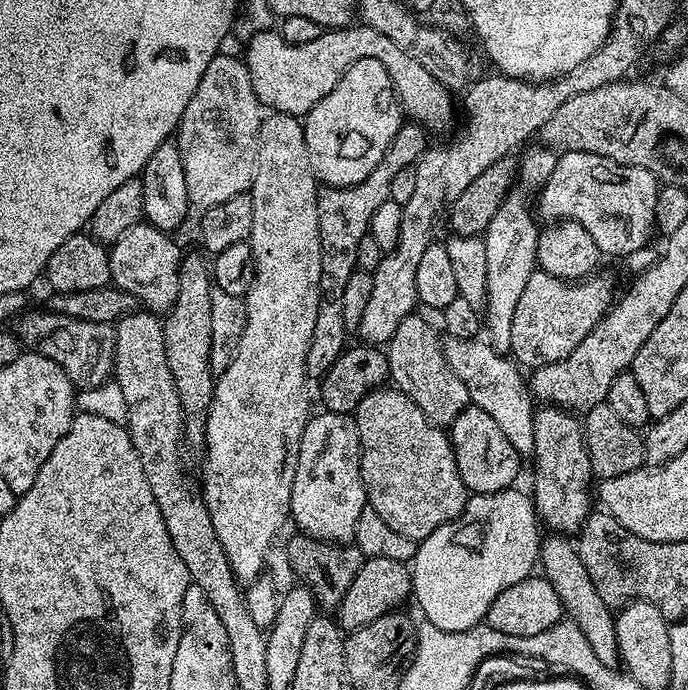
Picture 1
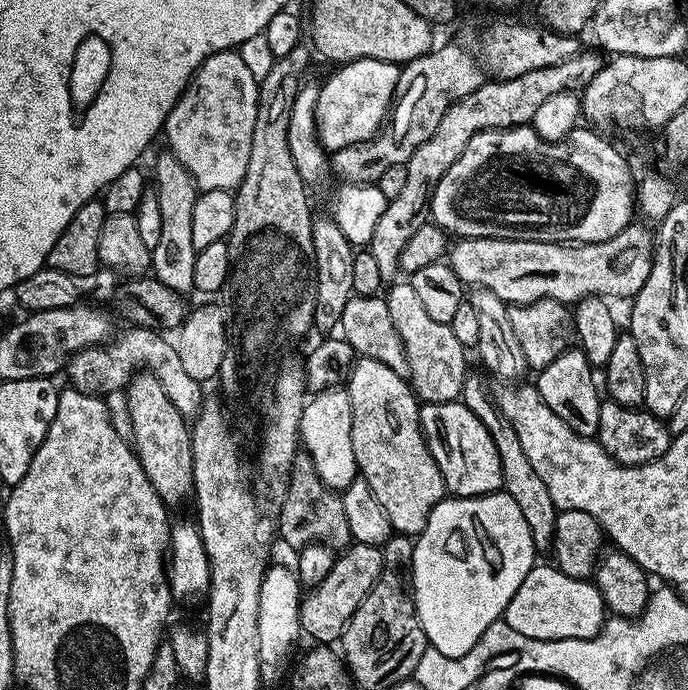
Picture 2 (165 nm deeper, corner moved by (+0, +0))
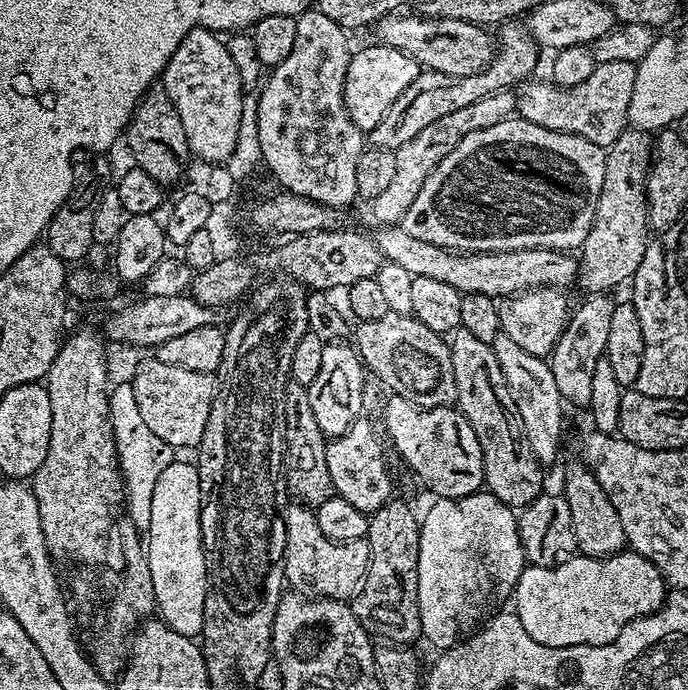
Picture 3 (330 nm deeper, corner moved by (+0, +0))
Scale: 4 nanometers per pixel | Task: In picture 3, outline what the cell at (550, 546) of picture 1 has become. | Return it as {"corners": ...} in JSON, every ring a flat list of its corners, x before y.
{"corners":[[461,327,451,333,448,349,450,362,454,366,458,410,466,422,474,426,478,446,482,446,484,488,502,503,522,510,545,491,545,469,524,437,524,427,518,418,514,398,510,398,510,390,506,390,506,378,502,378,502,368,498,366,494,350,491,344,478,342,475,334]]}

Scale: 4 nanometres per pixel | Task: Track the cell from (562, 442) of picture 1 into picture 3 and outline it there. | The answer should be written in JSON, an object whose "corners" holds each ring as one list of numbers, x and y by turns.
{"corners":[[592,294,580,305,571,309,568,325,562,338,554,346,550,357,550,367,554,382,558,382,558,394,561,401,573,404,581,410,587,409,590,402,590,389,593,382,594,366,604,358,606,337,610,334,610,314,614,314,614,300,608,294]]}

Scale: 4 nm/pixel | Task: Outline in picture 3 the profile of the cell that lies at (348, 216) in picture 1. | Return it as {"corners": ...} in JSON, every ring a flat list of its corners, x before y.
{"corners":[[508,22,499,29,501,32,500,36,498,32,495,55,488,67,478,74,451,76,422,70,418,78,414,78,414,82,410,82,410,86,398,94,398,102,390,106,386,118,382,118,382,122,378,122,378,126,366,134,367,143,373,148,395,152,404,143,410,142,410,138,415,138,424,127,430,126,434,118,442,118,453,110,462,110,462,106,470,106,470,102,478,102,478,98,486,98,486,94,512,90,527,81,533,75,531,72,535,70,542,52,531,35,516,24,519,23]]}

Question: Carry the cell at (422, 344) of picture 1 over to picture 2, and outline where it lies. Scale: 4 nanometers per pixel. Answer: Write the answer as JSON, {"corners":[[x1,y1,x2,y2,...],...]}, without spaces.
{"corners":[[393,283,387,289,386,299,390,318,394,318,394,330,398,330,398,336,402,338,402,346,406,350,407,379,413,392,421,401,430,404,460,400,464,394,464,379,470,375,468,360,464,357,464,344,454,338,454,330,450,330,448,324,430,318,430,313,422,307,422,301,418,299,412,283,400,283]]}

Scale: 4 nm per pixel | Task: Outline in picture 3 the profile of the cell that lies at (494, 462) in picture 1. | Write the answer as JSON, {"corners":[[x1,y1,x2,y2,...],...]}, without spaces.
{"corners":[[389,395,384,404,384,428,392,439,398,455,404,464,433,492,433,497,445,500,457,500,473,496,484,488,484,467,482,466,482,446,478,446,478,438,474,434,474,426,466,422,466,418,455,407,419,408,406,398]]}

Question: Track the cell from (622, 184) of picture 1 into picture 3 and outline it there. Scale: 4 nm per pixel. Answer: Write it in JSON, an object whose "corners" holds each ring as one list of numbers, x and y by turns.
{"corners":[[509,118,502,122,494,122,494,126,486,126,482,130,474,130,474,134,466,134,436,169,426,178,418,198,414,198,410,210,399,222,410,238,418,238,439,248,449,248,451,252,513,252,514,250,534,250,535,248,555,248,557,250,576,250,583,245,586,234,590,234,590,226,594,222,594,214,598,206,598,194,602,194,602,178,606,178,606,152,594,142,581,136,566,134,558,130,546,130,546,126,538,126,523,118]]}

